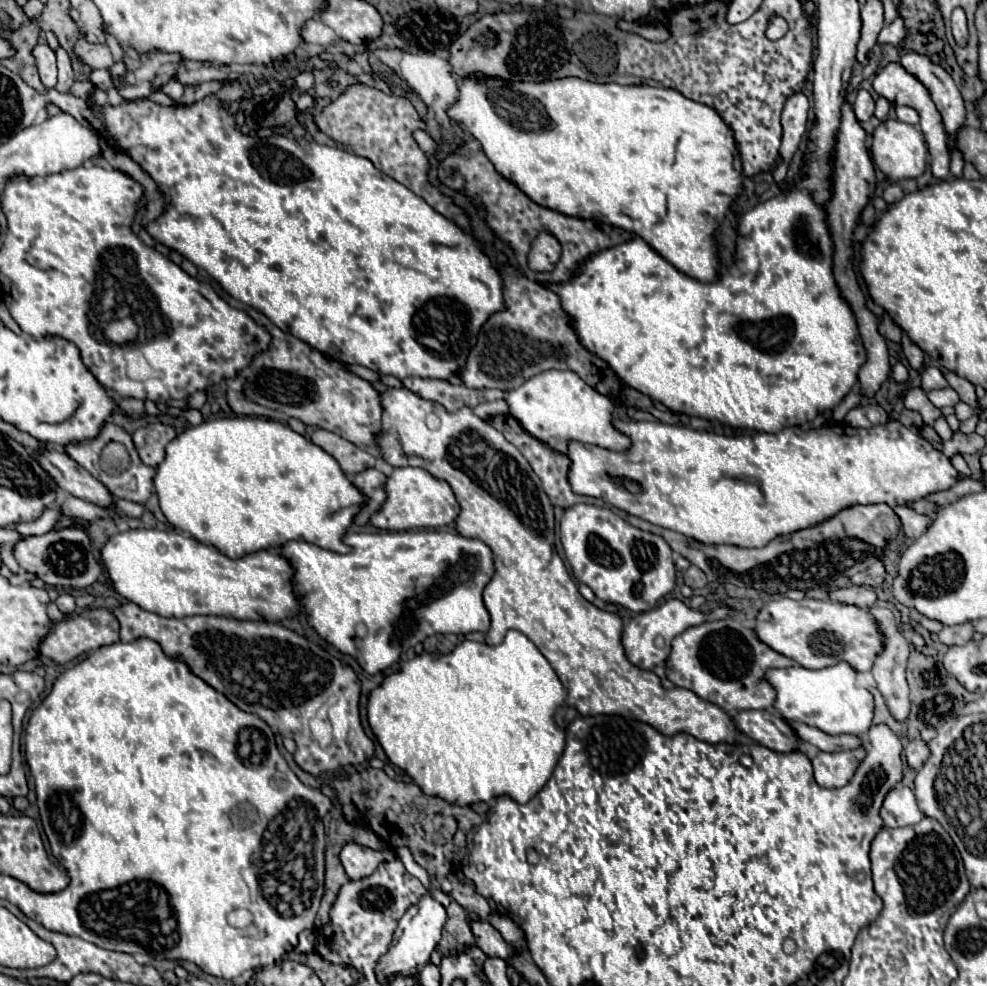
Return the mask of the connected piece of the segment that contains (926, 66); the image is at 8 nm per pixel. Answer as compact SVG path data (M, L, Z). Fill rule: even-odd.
M904 54L900 58L900 64L910 72L914 74L932 94L932 100L934 104L938 106L938 112L942 114L942 122L944 122L944 128L946 128L946 134L948 134L948 148L950 148L950 172L960 178L962 176L962 166L964 166L964 158L962 158L962 152L954 146L954 138L956 134L960 132L960 128L964 126L964 120L966 120L966 108L964 108L964 102L962 102L962 94L958 92L954 80L950 78L948 72L944 72L940 66L936 66L928 56L920 56L920 54Z

